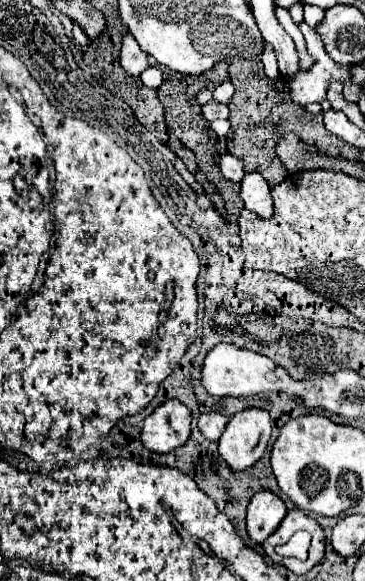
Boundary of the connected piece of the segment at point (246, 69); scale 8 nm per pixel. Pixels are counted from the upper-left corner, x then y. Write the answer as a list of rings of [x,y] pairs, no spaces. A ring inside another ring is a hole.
[[[234,58],[230,68],[230,82],[236,86],[234,96],[228,102],[230,108],[230,132],[226,136],[228,140],[228,152],[244,160],[244,168],[248,172],[260,172],[270,186],[280,184],[288,178],[288,170],[282,166],[280,158],[276,156],[276,144],[282,134],[290,130],[306,130],[316,122],[316,130],[324,130],[322,114],[314,116],[306,108],[298,106],[290,98],[288,78],[280,76],[276,82],[270,82],[262,70],[260,58]]]

